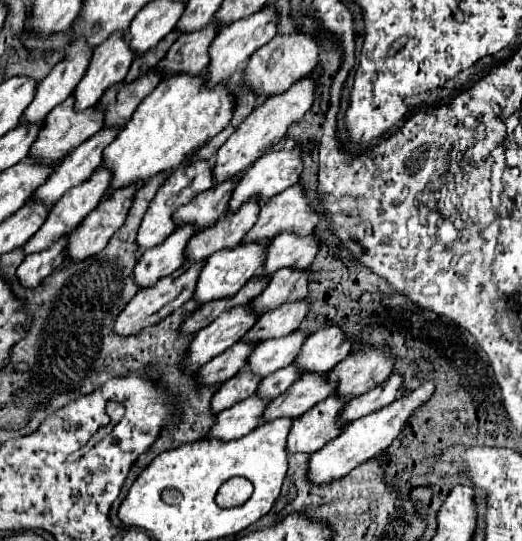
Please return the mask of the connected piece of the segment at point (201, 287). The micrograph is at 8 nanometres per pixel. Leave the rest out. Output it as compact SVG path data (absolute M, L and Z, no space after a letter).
M258 242L254 246L236 246L234 250L224 250L224 252L212 254L206 260L206 264L198 276L198 284L196 284L192 300L198 306L204 306L208 302L234 296L254 276L254 270L258 270L258 266L262 266L262 250L264 248L266 248L266 242Z

